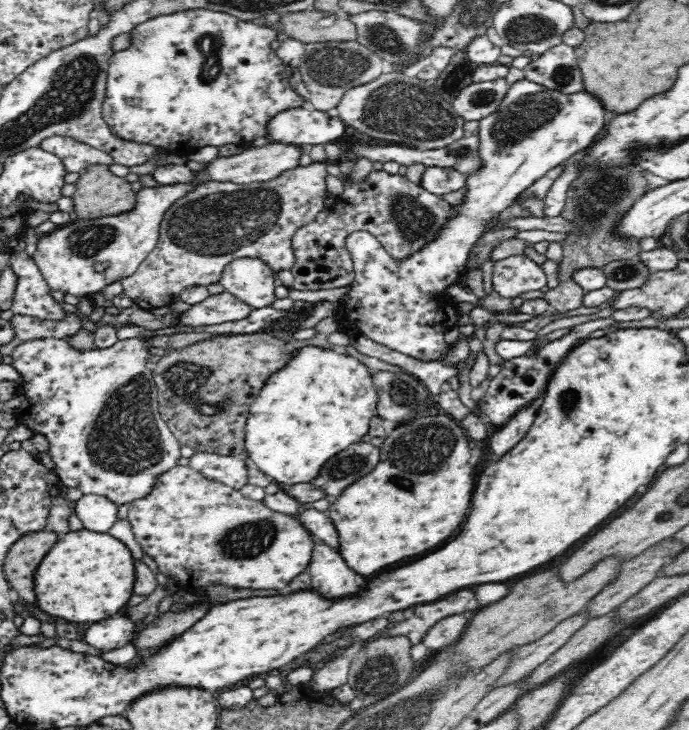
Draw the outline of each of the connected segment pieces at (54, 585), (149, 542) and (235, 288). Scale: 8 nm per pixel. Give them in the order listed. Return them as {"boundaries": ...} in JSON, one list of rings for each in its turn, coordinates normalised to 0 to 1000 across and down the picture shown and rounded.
{"boundaries":[[[[110,726],[91,730],[93,737],[75,748],[75,753],[61,767],[58,778],[52,781],[52,816],[55,830],[84,847],[96,847],[102,852],[145,852],[168,841],[186,819],[193,816],[197,777],[189,752],[174,738],[157,730],[144,730],[134,726]]],[[[273,637],[253,638],[253,641],[232,649],[232,652],[226,655],[226,663],[224,663],[224,668],[218,671],[215,679],[202,682],[187,690],[184,711],[192,719],[194,734],[208,756],[215,759],[215,762],[221,762],[238,789],[245,789],[245,792],[254,795],[254,808],[257,811],[282,814],[282,816],[289,819],[287,825],[293,825],[293,819],[299,819],[299,811],[296,811],[296,808],[302,805],[305,800],[321,800],[322,803],[334,803],[334,805],[366,805],[366,808],[406,808],[406,805],[412,805],[424,792],[430,792],[435,784],[444,781],[444,775],[450,773],[453,751],[456,751],[456,742],[453,742],[447,726],[444,726],[433,712],[427,712],[427,710],[421,710],[421,707],[415,707],[415,704],[398,701],[398,699],[392,699],[380,686],[357,682],[347,671],[340,671],[337,667],[328,666],[321,660],[299,655],[295,649],[284,647]]],[[[343,353],[324,367],[318,388],[328,400],[338,403],[348,412],[369,422],[383,422],[383,419],[393,419],[401,411],[398,378],[399,371],[392,370],[389,363],[376,353]]]]}

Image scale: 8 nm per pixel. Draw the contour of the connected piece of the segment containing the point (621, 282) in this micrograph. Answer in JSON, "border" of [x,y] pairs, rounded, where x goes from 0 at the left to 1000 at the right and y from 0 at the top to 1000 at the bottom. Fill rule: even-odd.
{"border":[[[927,351],[882,359],[874,370],[880,377],[880,393],[898,400],[930,395],[946,371]]]}

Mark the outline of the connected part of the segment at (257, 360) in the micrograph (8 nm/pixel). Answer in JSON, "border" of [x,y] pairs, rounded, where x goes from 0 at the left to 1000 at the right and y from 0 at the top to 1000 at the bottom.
{"border":[[[388,452],[370,458],[316,459],[261,479],[247,479],[219,500],[228,527],[232,570],[255,596],[261,608],[287,621],[353,625],[356,618],[356,581],[361,556],[380,536],[395,512],[412,504],[425,490],[425,479],[408,463],[395,462]]]}

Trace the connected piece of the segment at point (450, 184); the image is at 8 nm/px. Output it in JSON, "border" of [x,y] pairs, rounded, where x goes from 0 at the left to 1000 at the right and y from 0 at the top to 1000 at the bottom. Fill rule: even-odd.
{"border":[[[621,227],[610,247],[618,262],[639,267],[662,263],[675,255],[676,240],[653,229]]]}

